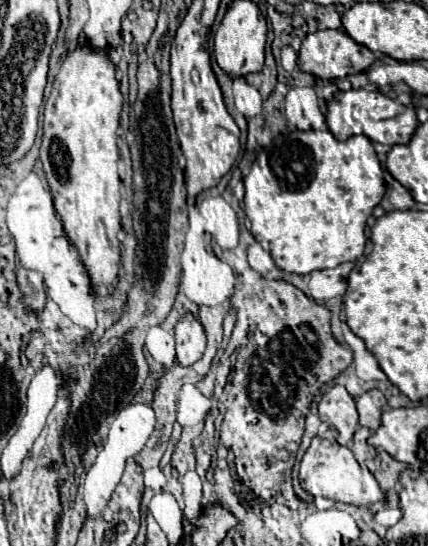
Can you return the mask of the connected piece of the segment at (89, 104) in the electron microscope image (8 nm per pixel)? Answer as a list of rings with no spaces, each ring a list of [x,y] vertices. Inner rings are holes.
[[[83,45],[69,51],[53,81],[43,111],[43,171],[63,231],[77,249],[83,269],[87,269],[87,277],[91,277],[93,293],[99,293],[101,287],[115,287],[121,265],[121,179],[117,173],[117,127],[121,105],[123,97],[119,93],[115,65],[109,61],[107,53],[97,53],[89,45]]]

